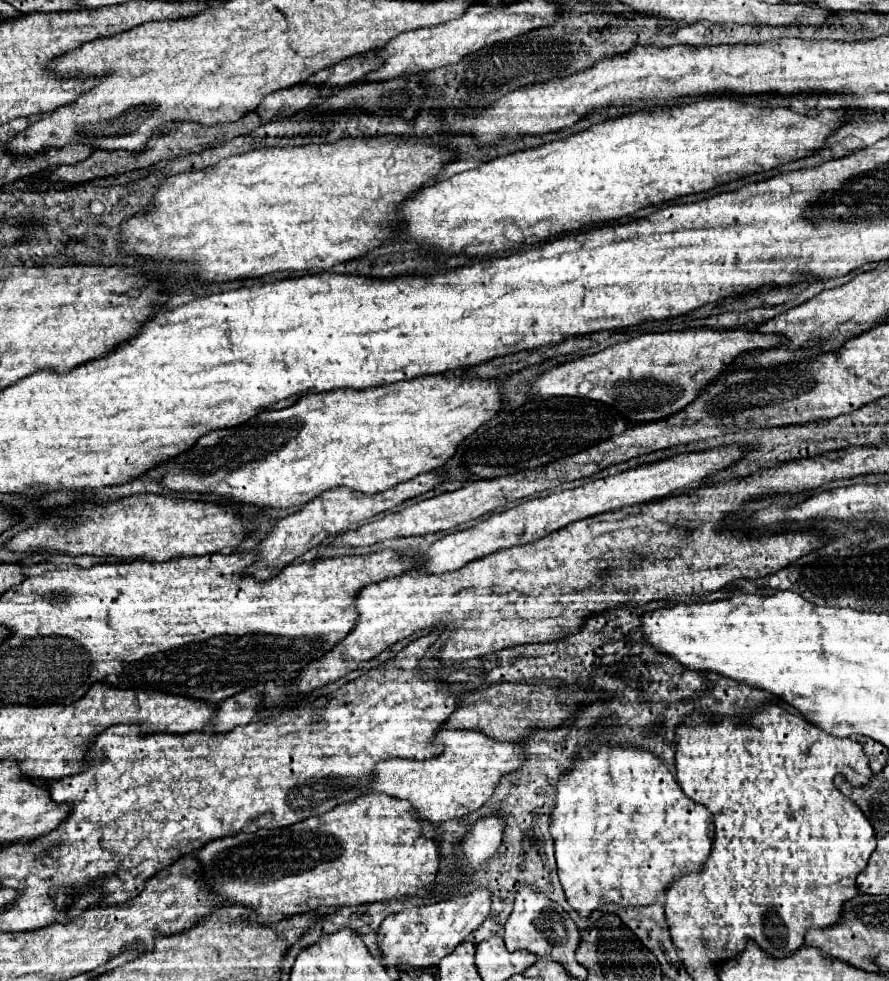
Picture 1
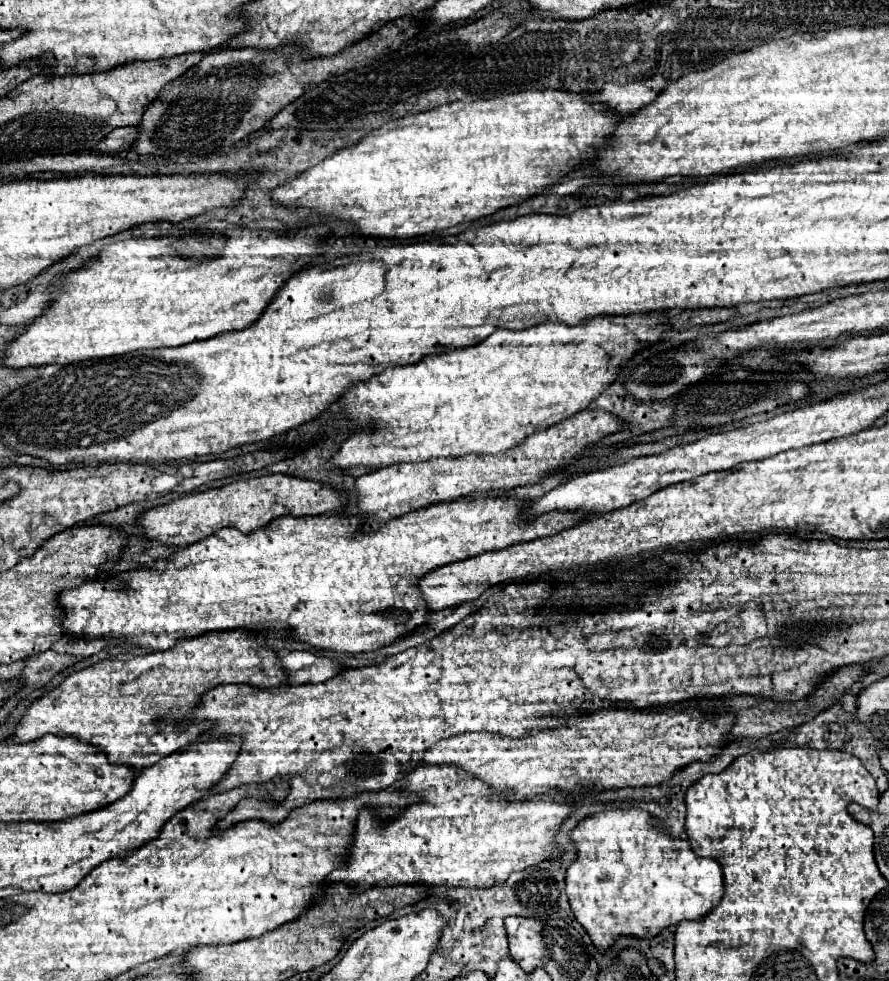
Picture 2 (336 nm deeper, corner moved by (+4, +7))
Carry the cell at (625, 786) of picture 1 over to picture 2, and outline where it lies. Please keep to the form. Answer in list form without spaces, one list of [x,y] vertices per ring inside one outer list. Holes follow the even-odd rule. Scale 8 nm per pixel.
[[[608,810],[590,816],[572,830],[578,860],[566,870],[566,894],[576,920],[584,926],[590,940],[600,952],[606,952],[620,936],[654,938],[662,930],[680,924],[682,920],[702,920],[722,900],[724,882],[716,860],[700,858],[692,852],[688,840],[662,834],[656,820],[644,810]]]

